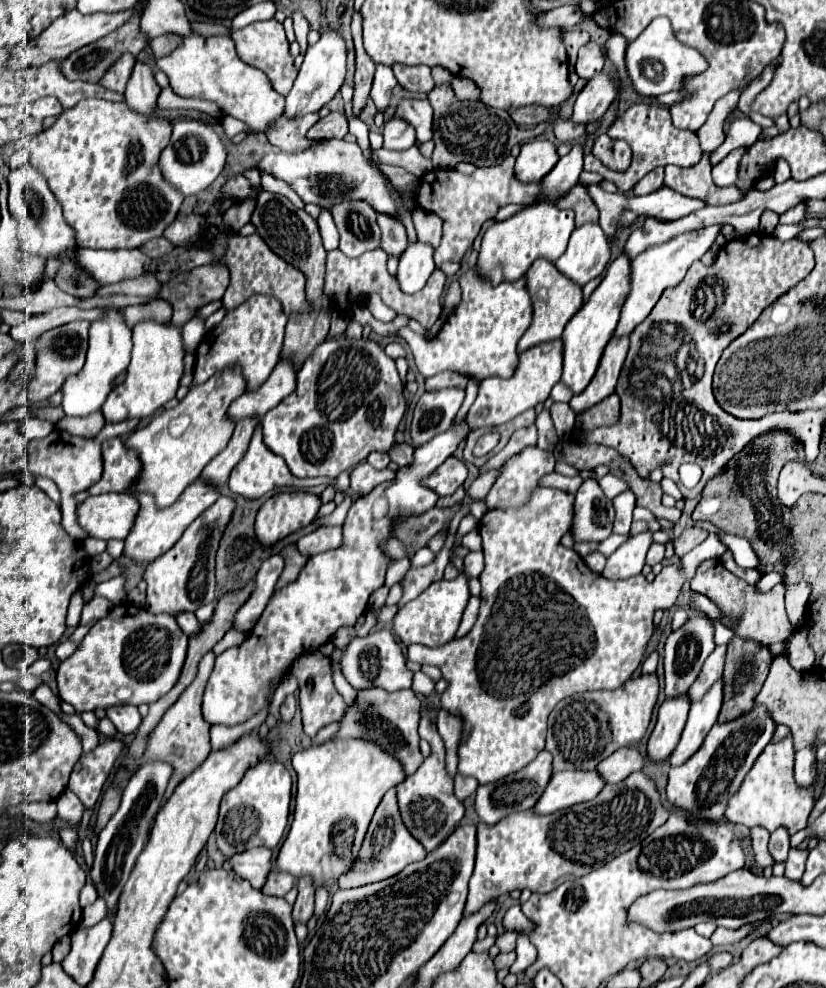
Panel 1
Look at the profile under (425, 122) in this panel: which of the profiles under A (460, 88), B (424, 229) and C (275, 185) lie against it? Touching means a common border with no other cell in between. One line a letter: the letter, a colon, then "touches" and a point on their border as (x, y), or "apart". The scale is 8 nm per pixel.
A: apart
B: apart
C: apart

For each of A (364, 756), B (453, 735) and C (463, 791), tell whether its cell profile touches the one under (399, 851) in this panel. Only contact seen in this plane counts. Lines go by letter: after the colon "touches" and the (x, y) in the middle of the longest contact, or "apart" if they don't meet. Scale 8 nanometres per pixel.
A: touches (365, 836)
B: apart
C: apart

